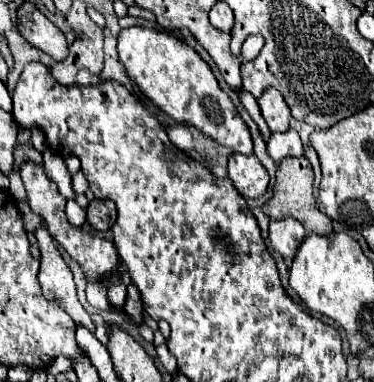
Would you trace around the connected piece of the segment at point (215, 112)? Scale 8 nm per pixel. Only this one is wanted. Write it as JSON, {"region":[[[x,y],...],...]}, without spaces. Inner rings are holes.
{"region":[[[125,28],[119,34],[119,58],[127,76],[139,90],[175,122],[195,126],[207,138],[227,146],[231,152],[253,154],[253,140],[231,98],[219,88],[209,64],[179,38],[153,28]]]}

